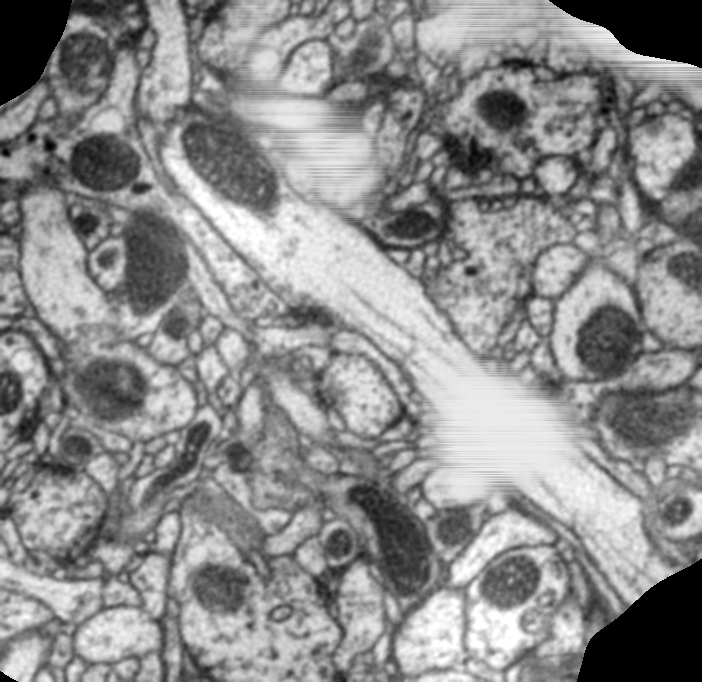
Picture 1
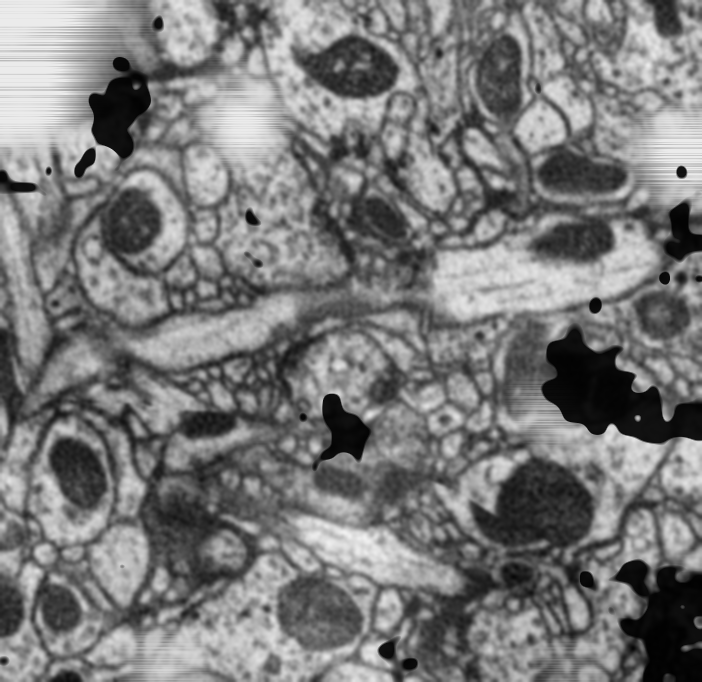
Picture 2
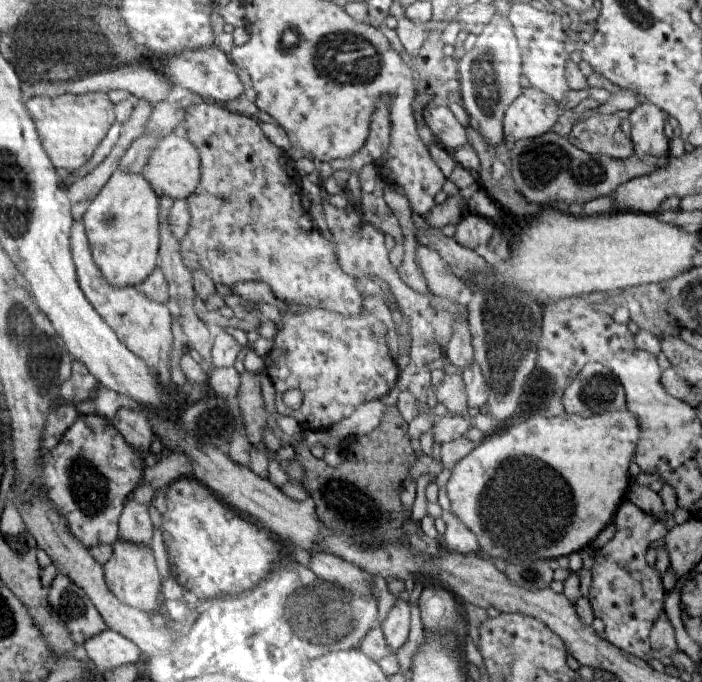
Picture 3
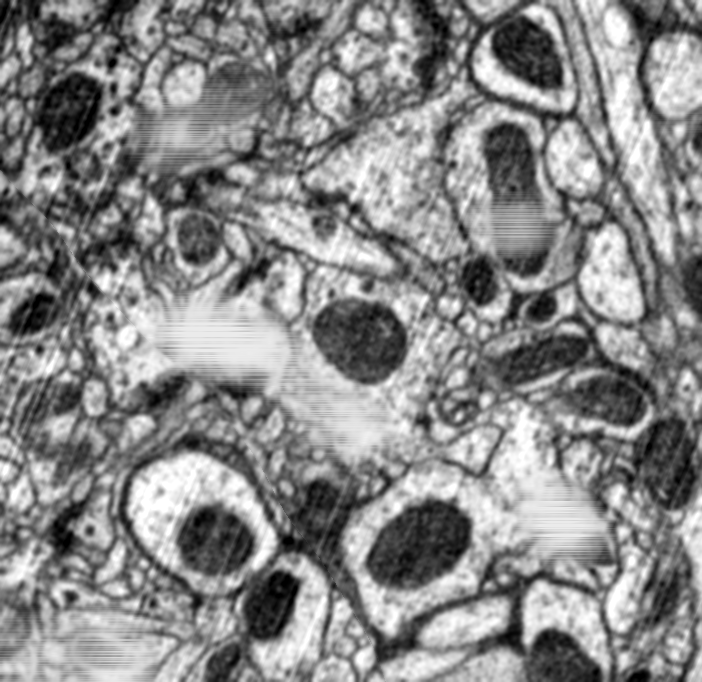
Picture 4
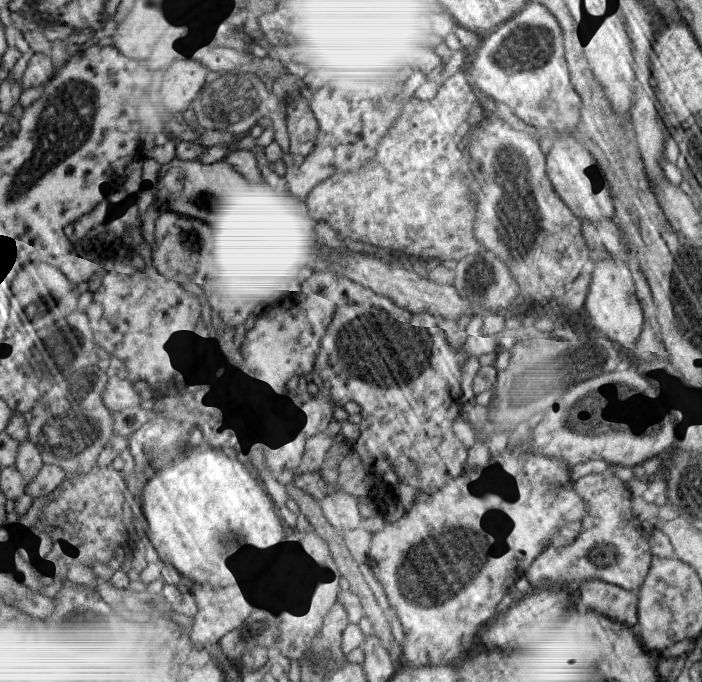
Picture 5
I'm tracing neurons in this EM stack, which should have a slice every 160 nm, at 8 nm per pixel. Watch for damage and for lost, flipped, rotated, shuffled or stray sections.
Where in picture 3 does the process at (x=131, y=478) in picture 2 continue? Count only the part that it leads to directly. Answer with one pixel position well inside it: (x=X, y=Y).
(x=135, y=527)

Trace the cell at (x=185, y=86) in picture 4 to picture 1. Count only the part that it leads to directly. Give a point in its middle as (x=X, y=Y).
(x=308, y=73)

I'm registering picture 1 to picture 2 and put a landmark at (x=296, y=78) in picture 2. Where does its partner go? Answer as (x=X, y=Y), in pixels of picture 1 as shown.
(x=545, y=145)

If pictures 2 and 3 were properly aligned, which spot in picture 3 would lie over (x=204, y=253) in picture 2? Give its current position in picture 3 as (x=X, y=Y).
(x=191, y=249)

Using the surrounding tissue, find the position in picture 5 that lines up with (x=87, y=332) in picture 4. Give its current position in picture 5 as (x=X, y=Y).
(x=96, y=323)

